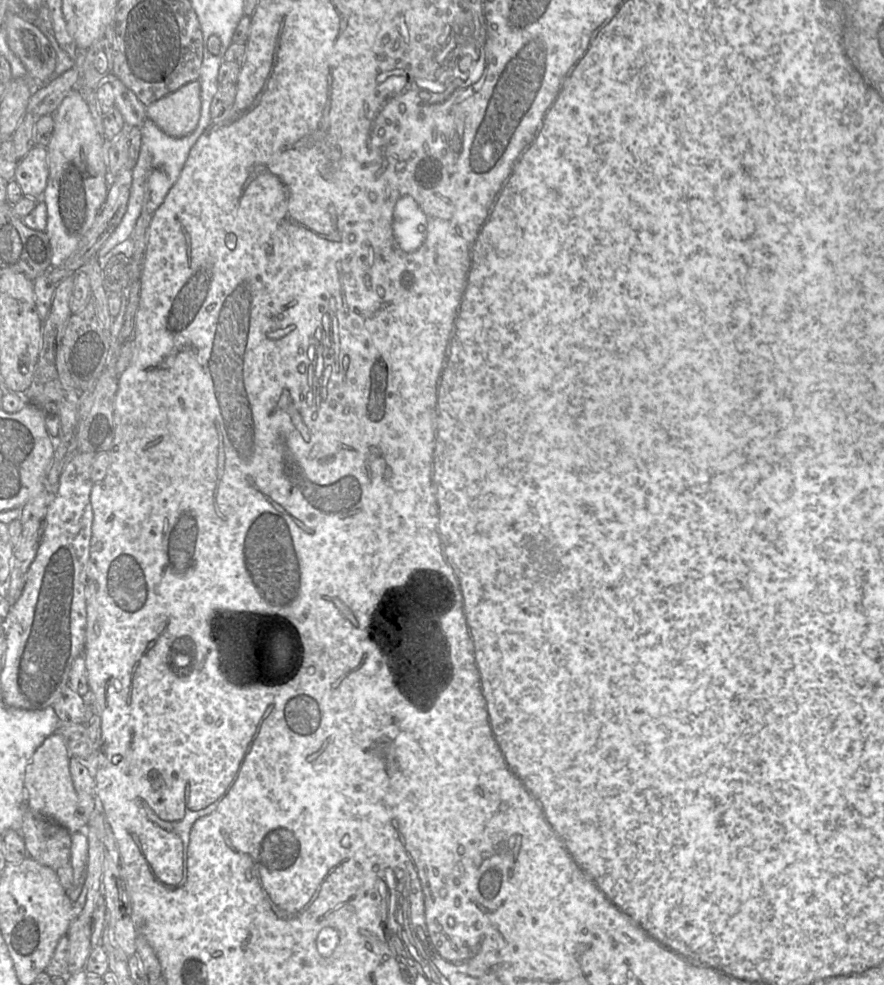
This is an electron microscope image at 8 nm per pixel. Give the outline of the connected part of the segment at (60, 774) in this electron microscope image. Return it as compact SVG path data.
M58 733L49 735L35 750L26 766L24 787L27 807L74 833L85 830L86 827L79 813L78 797L69 771L69 759L70 754L63 737Z

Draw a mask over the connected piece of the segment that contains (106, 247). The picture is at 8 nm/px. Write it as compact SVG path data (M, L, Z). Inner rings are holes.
M203 107L203 117L196 129L197 131L194 130L192 133L182 138L174 138L160 130L152 120L147 118L144 121L140 128L142 144L137 163L132 170L133 179L127 210L117 228L99 249L98 257L108 254L114 247L131 237L136 221L141 214L145 197L146 200L148 200L149 213L154 214L158 210L170 190L178 181L192 148L211 123L212 118L210 109L209 107Z

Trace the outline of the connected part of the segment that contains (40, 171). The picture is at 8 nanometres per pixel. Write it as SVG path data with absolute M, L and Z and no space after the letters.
M34 146L16 167L14 180L23 196L41 200L48 180L47 147Z

